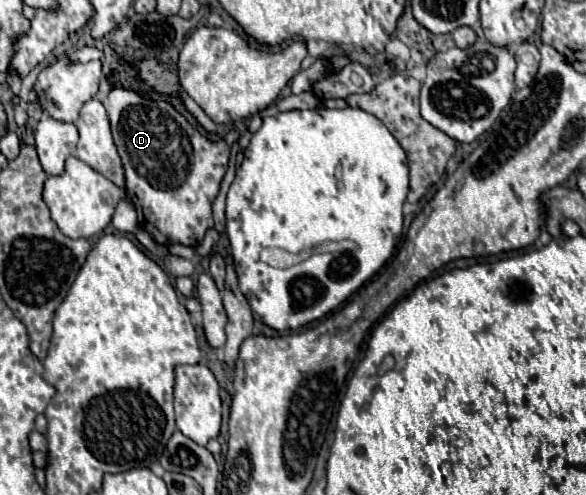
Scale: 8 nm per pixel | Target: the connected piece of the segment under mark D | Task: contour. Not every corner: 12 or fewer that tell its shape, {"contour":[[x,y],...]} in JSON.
{"contour":[[112,88],[126,194],[160,244],[200,246],[238,130],[210,142]]}

